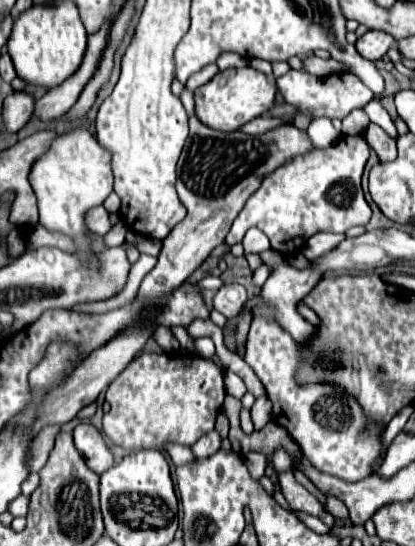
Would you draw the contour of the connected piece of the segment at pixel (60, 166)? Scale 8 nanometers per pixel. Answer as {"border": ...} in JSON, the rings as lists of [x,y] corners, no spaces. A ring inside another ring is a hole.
{"border":[[[73,128],[59,134],[49,150],[31,166],[31,186],[39,204],[39,224],[51,232],[63,232],[73,238],[77,254],[91,254],[85,214],[89,208],[103,204],[113,192],[111,152],[107,152],[87,128]]]}

